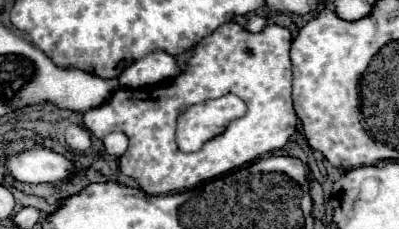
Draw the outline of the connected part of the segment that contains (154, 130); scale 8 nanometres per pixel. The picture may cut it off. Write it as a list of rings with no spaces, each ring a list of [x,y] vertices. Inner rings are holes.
[[[226,22],[224,26],[214,30],[208,38],[204,38],[202,42],[198,44],[194,56],[188,60],[186,70],[182,74],[178,74],[174,80],[152,86],[152,88],[140,88],[140,90],[120,88],[118,92],[114,92],[114,96],[108,102],[104,102],[102,106],[92,108],[84,114],[84,126],[96,138],[104,138],[106,134],[116,132],[116,130],[124,132],[130,138],[130,146],[124,152],[124,156],[120,158],[120,172],[138,180],[140,188],[146,194],[158,196],[158,194],[178,192],[184,188],[194,188],[198,182],[212,180],[228,170],[254,162],[256,158],[264,156],[266,152],[284,148],[296,130],[298,118],[292,108],[292,66],[290,66],[292,36],[286,28],[272,24],[272,26],[266,26],[258,34],[248,34],[240,24]],[[224,94],[240,96],[248,106],[246,116],[232,120],[226,126],[226,130],[222,134],[218,134],[216,138],[210,138],[202,150],[192,152],[192,154],[180,152],[174,141],[178,116],[194,104],[200,104],[208,98],[220,98]]]

